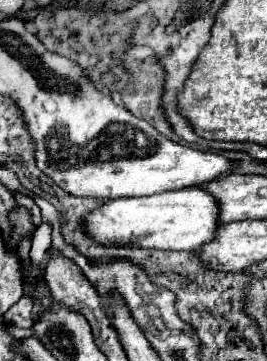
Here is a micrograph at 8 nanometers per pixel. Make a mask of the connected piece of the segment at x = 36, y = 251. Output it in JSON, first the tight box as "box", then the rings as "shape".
{"box":[30,223,52,266],"shape":[[[42,223],[31,240],[30,258],[34,265],[41,266],[45,259],[45,251],[51,246],[52,227],[48,223]]]}

